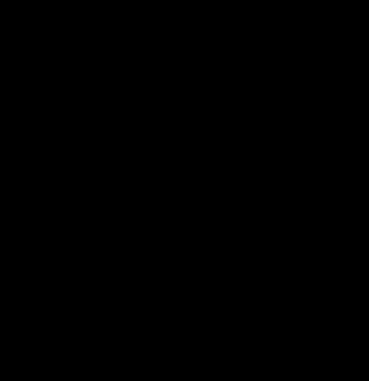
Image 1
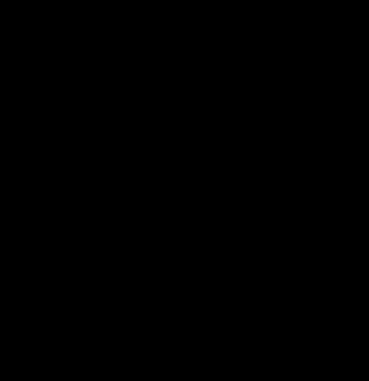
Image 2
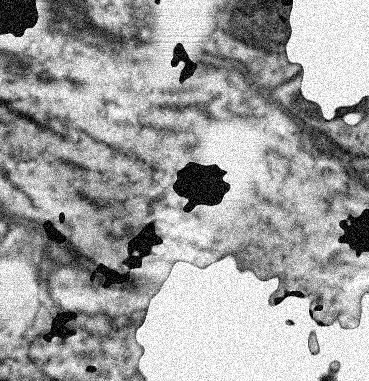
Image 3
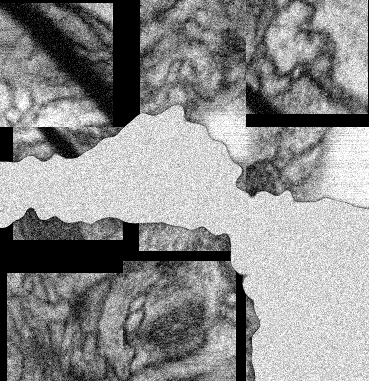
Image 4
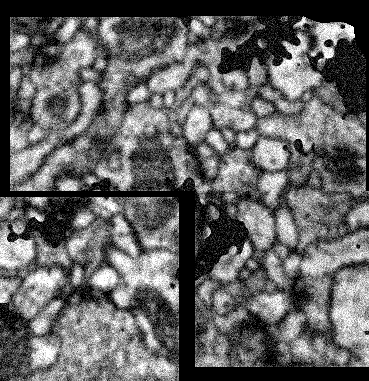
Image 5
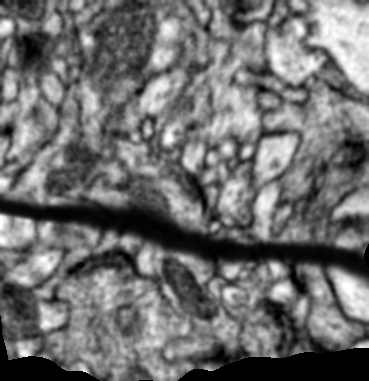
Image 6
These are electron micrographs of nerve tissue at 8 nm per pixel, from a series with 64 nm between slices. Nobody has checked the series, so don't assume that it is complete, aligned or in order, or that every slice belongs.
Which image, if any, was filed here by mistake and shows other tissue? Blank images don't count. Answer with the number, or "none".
3

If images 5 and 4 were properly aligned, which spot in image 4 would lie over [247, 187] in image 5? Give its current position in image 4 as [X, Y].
[1, 29]

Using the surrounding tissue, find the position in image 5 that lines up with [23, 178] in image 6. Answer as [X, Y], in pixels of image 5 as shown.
[47, 164]

